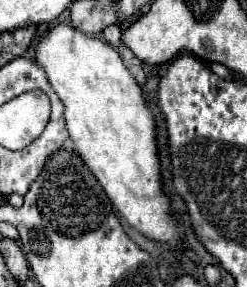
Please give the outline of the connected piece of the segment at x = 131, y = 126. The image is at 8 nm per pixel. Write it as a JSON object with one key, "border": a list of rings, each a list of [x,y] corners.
{"border":[[[57,23],[39,39],[35,47],[35,63],[45,71],[51,89],[57,93],[65,107],[65,123],[75,151],[97,177],[119,213],[127,219],[131,227],[141,231],[145,237],[163,241],[169,247],[177,247],[179,239],[183,237],[183,229],[171,217],[169,199],[161,191],[159,157],[155,145],[155,119],[145,107],[141,89],[137,87],[137,81],[133,79],[129,69],[123,65],[119,53],[109,43],[85,35],[73,25]]]}

